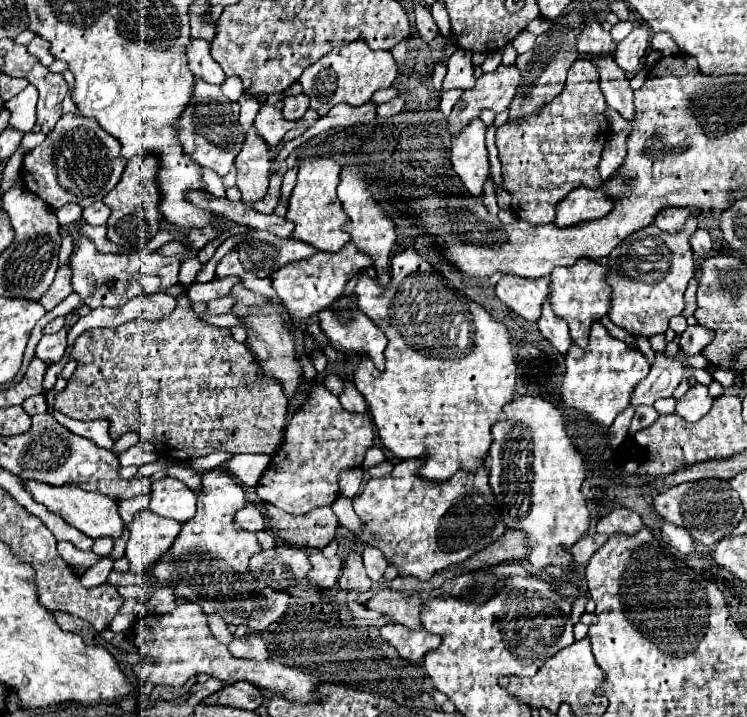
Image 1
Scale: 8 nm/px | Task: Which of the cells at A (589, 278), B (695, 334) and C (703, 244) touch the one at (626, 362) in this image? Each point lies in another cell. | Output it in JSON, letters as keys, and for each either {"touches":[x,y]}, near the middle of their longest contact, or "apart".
{"A":{"touches":[588,336]},"B":"apart","C":"apart"}

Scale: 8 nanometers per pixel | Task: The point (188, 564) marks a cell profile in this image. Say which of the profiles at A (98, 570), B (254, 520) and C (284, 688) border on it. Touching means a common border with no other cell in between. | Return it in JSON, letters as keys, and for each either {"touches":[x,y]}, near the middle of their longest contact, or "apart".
{"A":"apart","B":{"touches":[237,523]},"C":{"touches":[197,603]}}

